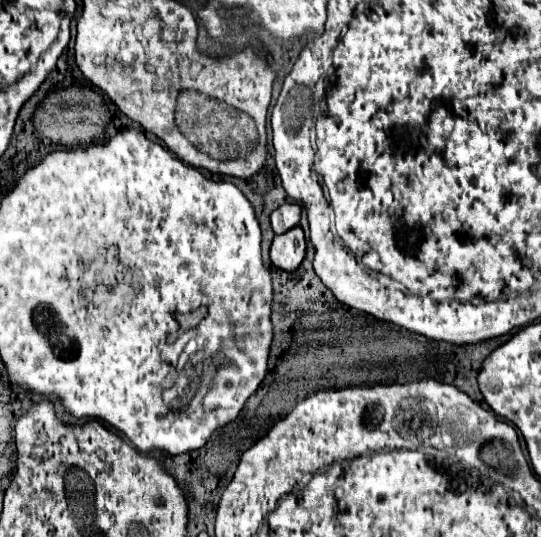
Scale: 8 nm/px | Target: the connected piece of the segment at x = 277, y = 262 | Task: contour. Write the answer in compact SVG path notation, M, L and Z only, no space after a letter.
M300 226L274 238L270 248L270 258L276 268L294 272L302 264L304 256L306 256L306 240Z

